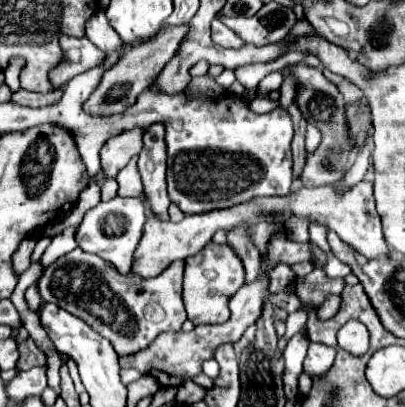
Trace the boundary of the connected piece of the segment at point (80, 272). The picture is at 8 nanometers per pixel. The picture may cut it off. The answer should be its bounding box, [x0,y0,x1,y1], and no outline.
[38,249,186,355]

